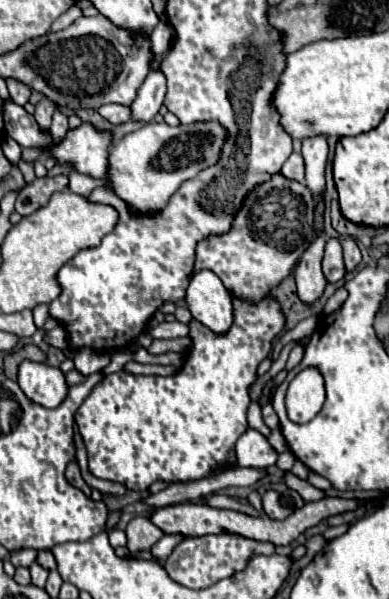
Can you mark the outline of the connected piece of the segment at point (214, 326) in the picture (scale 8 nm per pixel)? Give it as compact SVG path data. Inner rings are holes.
M200 270L190 278L186 304L192 318L212 332L226 332L232 324L232 298L212 270Z

